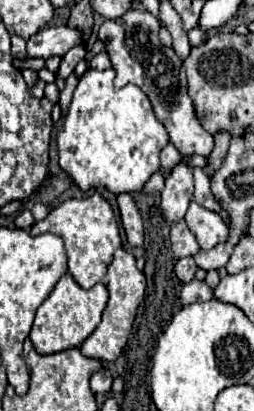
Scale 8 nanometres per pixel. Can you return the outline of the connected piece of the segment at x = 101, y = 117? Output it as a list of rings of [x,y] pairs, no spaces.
[[[87,69],[73,93],[73,101],[69,105],[69,113],[65,117],[63,129],[57,135],[57,149],[59,149],[59,167],[71,175],[71,179],[79,185],[81,191],[95,189],[97,185],[107,187],[111,193],[137,193],[145,185],[145,181],[159,171],[159,151],[169,143],[169,135],[165,127],[155,119],[153,107],[145,93],[137,89],[137,85],[127,83],[125,87],[117,89],[113,85],[115,71],[95,71]]]

